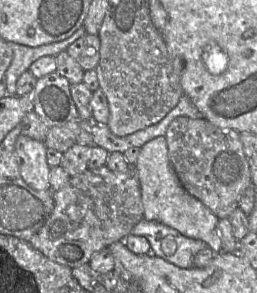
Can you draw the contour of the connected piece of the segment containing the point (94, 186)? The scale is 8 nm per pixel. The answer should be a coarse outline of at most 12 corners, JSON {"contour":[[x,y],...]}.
{"contour":[[106,166],[71,177],[28,242],[71,269],[123,242],[140,181]]}

